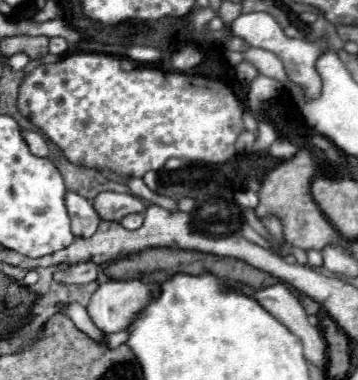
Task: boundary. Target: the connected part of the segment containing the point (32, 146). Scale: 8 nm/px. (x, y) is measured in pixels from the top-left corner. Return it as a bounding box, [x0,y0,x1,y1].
[22,130,48,156]

